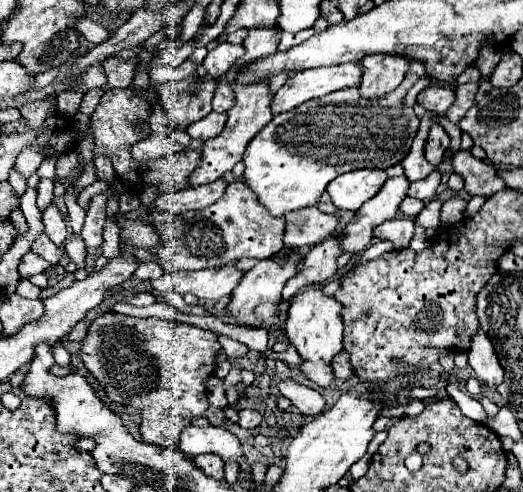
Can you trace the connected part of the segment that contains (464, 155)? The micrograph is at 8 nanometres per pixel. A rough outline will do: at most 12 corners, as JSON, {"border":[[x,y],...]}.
{"border":[[469,150],[453,154],[453,172],[465,178],[471,196],[505,188],[493,166]]}

